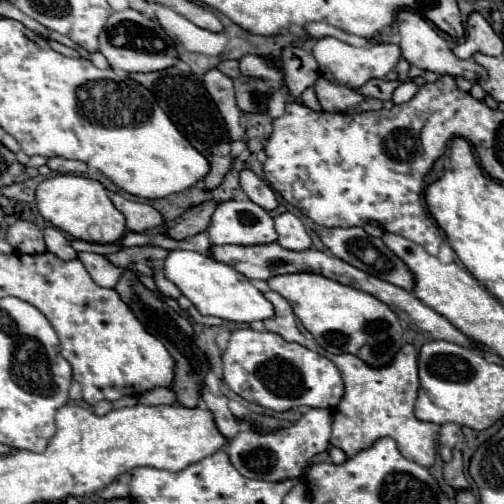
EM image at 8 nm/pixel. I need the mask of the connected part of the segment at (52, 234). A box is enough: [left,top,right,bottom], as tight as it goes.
[43,226,77,260]

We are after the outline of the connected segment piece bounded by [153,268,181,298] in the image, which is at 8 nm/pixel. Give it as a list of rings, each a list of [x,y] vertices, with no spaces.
[[[153,268],[153,280],[155,280],[161,296],[169,296],[169,298],[179,298],[181,296],[181,290],[173,282],[169,282],[165,278],[165,274],[163,274],[161,268]]]

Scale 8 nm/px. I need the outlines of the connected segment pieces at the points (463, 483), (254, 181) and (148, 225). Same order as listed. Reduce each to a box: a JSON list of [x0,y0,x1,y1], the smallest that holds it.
[[443,450,469,490],[239,170,277,210],[111,194,165,232]]

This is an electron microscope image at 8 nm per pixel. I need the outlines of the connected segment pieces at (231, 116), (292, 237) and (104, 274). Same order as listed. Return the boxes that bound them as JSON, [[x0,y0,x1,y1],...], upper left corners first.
[[203,68,243,140],[275,212,311,250],[79,252,125,288]]

